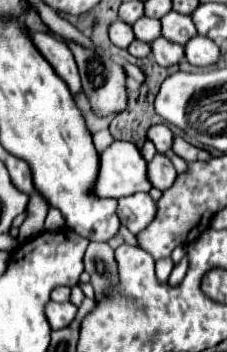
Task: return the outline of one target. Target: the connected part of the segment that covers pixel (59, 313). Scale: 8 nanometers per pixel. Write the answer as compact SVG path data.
M49 301L45 307L45 317L51 325L51 329L63 329L75 319L77 307L71 303L53 303Z

